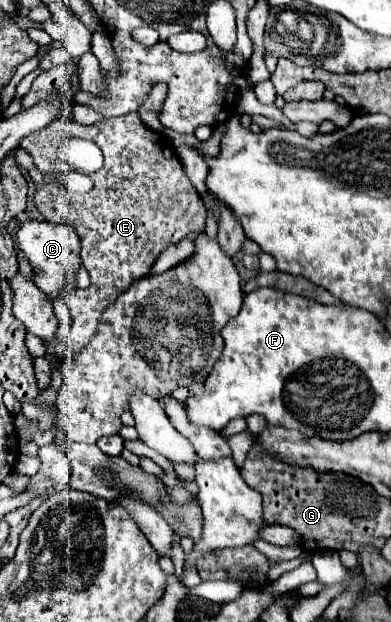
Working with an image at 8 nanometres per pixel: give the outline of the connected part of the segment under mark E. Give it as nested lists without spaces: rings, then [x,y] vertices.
[[[136,112],[106,118],[94,126],[84,126],[60,116],[44,130],[22,138],[20,146],[30,152],[38,170],[66,172],[70,166],[58,160],[58,146],[62,138],[68,136],[92,140],[102,150],[104,166],[90,174],[94,188],[86,194],[70,194],[64,192],[62,184],[40,184],[34,194],[34,204],[48,222],[66,224],[80,236],[80,258],[90,272],[92,284],[86,290],[72,290],[66,296],[66,306],[74,318],[68,338],[76,346],[82,346],[92,338],[102,310],[134,280],[146,276],[162,250],[204,228],[206,208],[196,188],[182,172],[166,134],[152,132],[142,124]]]

